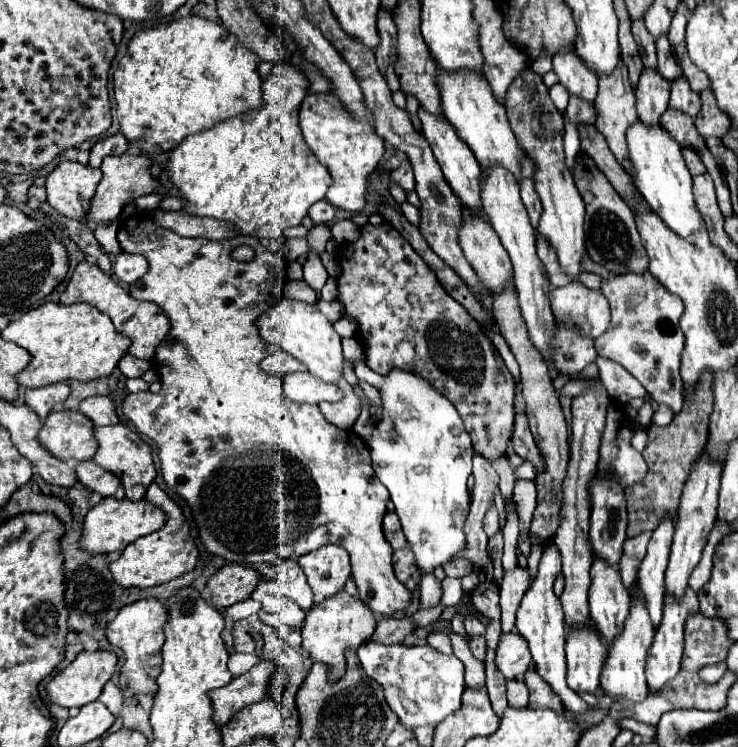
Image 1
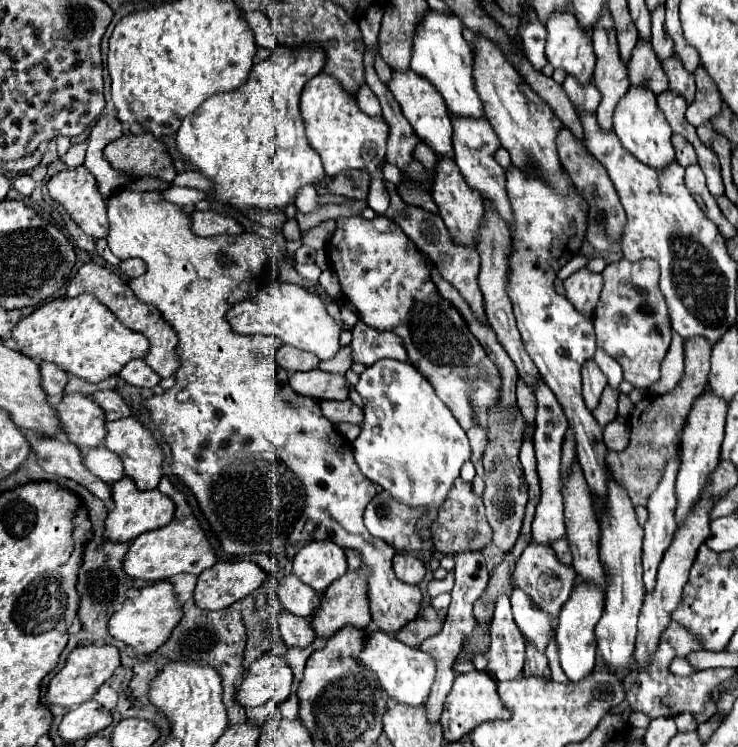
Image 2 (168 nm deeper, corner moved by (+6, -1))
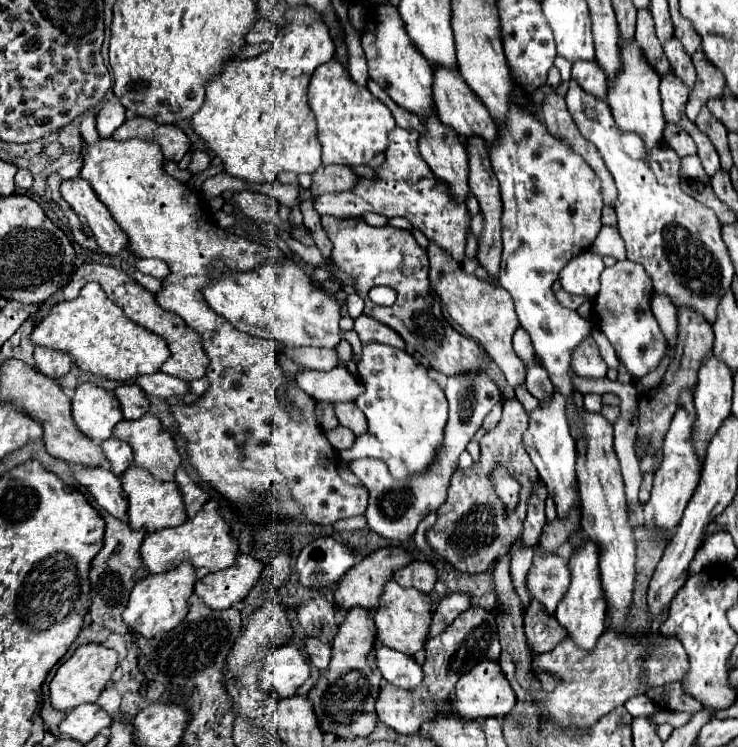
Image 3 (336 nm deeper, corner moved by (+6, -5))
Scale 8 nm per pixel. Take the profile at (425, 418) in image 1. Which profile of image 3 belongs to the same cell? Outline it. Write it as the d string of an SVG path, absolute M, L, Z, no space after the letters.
M378 342L362 346L358 376L366 390L356 398L356 404L368 418L368 430L356 438L352 448L337 451L340 461L382 460L388 466L390 476L400 482L424 474L444 446L444 426L448 422L448 400L444 390L410 354Z

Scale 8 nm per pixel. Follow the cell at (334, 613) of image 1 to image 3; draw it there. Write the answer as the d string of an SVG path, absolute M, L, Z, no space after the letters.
M382 548L370 556L366 556L364 560L360 560L356 566L352 566L344 578L338 582L338 588L334 592L334 602L338 608L342 610L350 610L352 606L360 606L364 608L366 612L374 612L374 606L378 606L378 598L382 594L382 588L384 588L384 582L388 578L392 578L394 570L398 570L400 566L406 566L408 562L412 560L412 556L402 550L402 548Z

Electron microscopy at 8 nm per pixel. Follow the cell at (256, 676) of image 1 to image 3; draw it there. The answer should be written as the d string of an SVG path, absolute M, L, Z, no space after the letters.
M284 644L274 648L264 658L264 668L258 676L258 686L274 698L292 698L310 676L310 666L306 658L294 644Z

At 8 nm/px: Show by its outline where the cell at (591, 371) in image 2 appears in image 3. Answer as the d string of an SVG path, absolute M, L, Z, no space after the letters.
M588 338L588 342L584 342L584 346L580 346L580 350L576 350L576 354L572 356L572 368L574 368L576 376L592 378L592 380L606 378L606 370L608 370L606 364L602 362L592 338Z

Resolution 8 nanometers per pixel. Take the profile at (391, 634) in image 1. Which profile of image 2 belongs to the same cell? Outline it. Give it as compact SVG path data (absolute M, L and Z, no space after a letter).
M432 606L422 608L418 618L412 620L410 624L406 624L394 638L398 638L400 642L404 642L408 646L420 646L426 638L436 636L442 630L444 620L446 620L446 612L434 610Z

